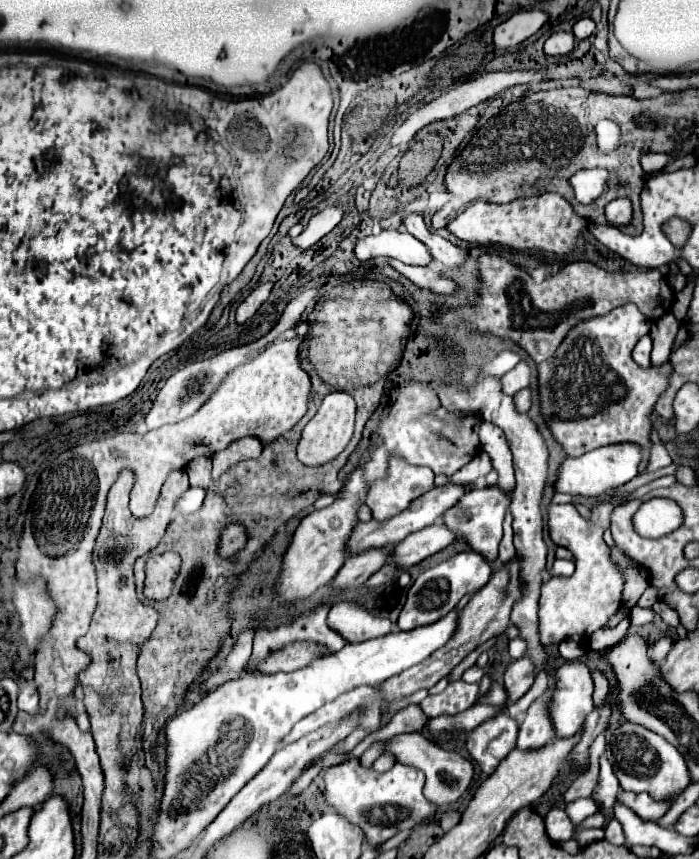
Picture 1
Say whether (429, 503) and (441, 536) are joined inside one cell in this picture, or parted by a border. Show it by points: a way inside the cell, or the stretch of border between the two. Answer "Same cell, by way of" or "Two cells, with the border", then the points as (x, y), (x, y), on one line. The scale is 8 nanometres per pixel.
Two cells, with the border (394, 546), (403, 541), (407, 535), (420, 531), (429, 525), (442, 522)

